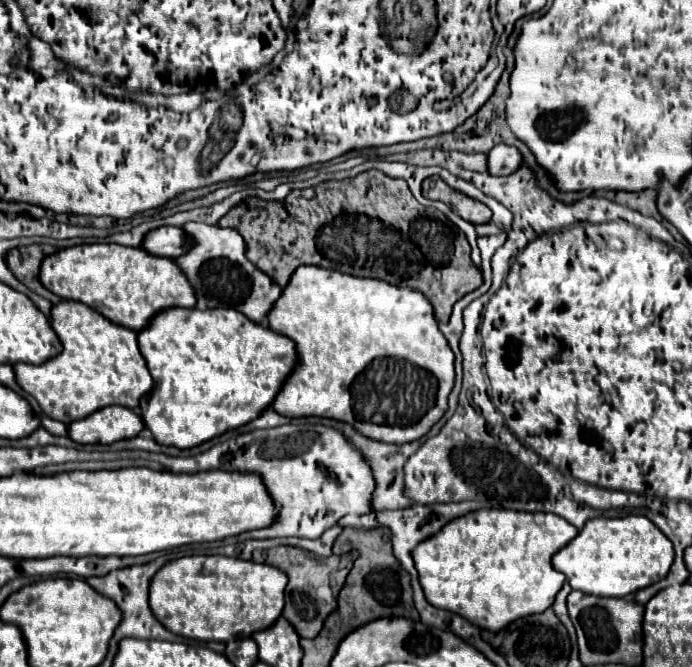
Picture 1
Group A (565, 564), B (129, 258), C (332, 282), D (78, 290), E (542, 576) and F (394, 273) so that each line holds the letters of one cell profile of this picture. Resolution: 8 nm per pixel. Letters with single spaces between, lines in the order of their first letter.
A
B D
C
E
F

